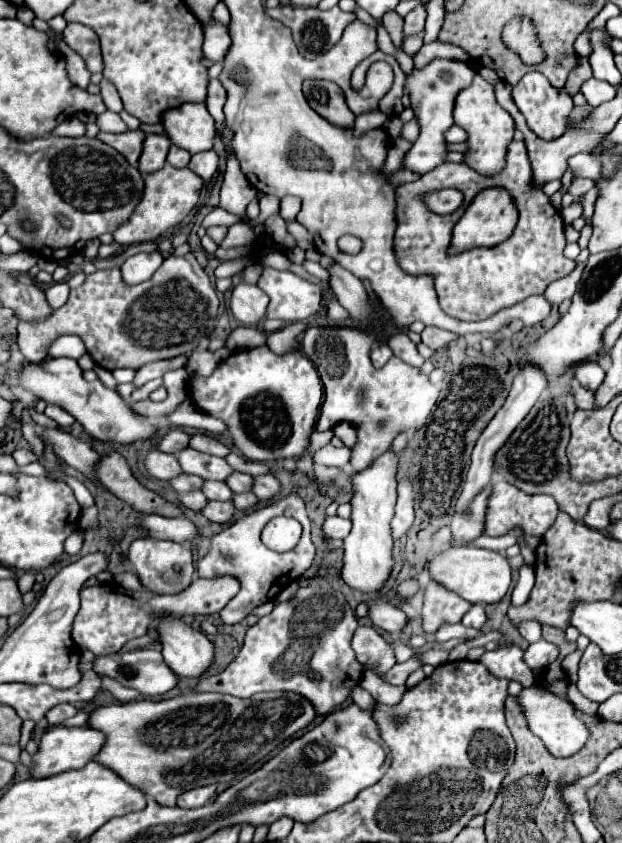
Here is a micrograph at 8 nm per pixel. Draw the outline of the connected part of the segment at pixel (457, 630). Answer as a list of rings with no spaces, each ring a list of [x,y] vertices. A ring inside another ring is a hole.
[[[443,623],[437,631],[435,631],[435,639],[437,641],[449,641],[449,639],[475,639],[481,633],[463,625],[451,625],[451,623]]]

